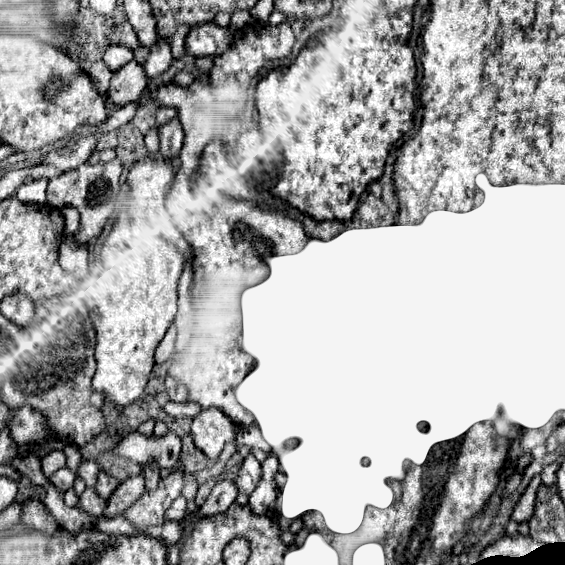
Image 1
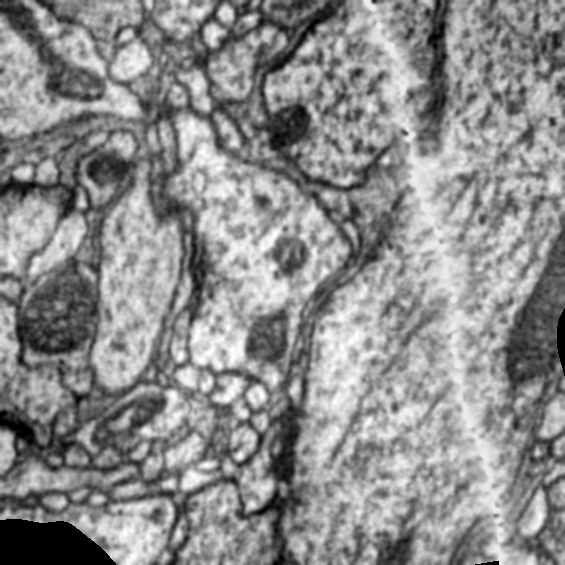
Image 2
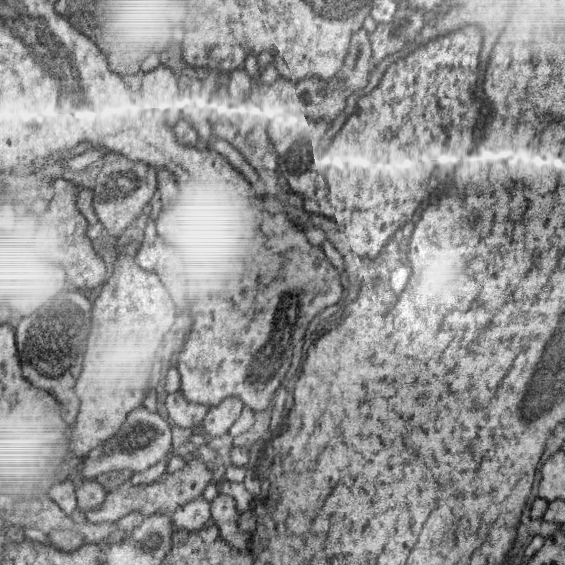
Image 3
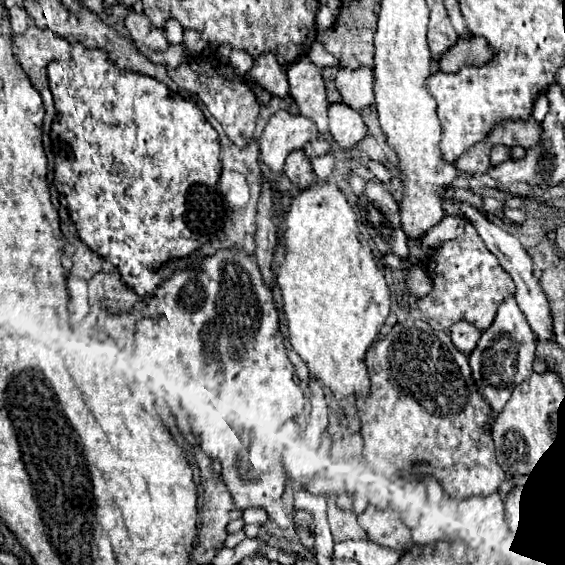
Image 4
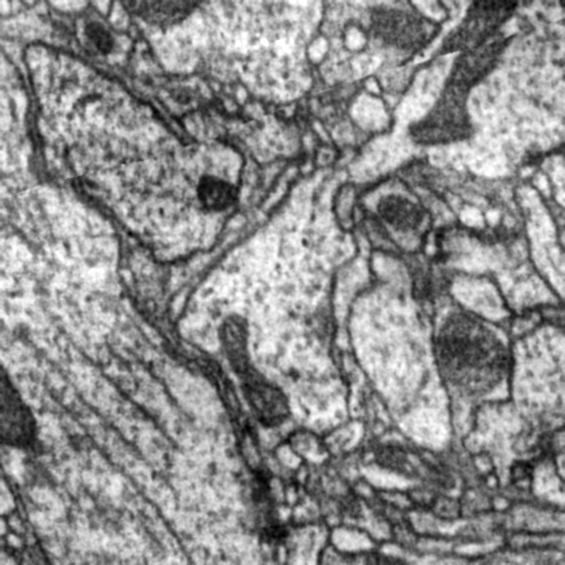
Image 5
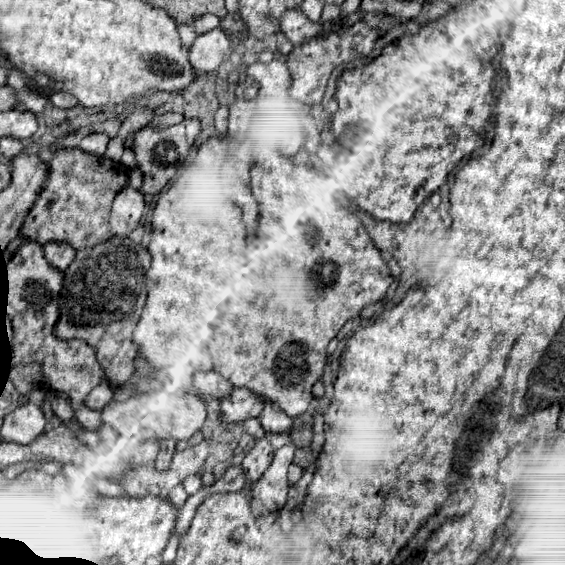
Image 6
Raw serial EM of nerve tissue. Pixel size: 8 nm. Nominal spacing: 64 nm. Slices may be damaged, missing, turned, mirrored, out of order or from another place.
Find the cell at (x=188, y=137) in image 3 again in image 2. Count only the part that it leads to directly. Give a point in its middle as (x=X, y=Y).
(x=177, y=98)

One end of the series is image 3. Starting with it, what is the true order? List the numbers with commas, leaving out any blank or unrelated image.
3, 5, 2, 6, 1, 4

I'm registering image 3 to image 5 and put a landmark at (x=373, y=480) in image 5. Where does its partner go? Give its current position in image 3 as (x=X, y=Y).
(x=160, y=457)

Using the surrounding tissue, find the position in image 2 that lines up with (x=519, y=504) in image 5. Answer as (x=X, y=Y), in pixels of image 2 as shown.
(x=32, y=466)

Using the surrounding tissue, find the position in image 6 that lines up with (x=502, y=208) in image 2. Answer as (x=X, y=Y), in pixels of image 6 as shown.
(x=542, y=236)

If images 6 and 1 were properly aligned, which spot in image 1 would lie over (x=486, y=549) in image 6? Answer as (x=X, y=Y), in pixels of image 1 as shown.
(x=483, y=524)

